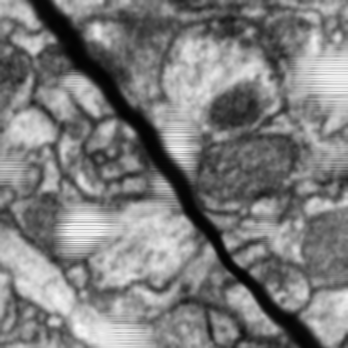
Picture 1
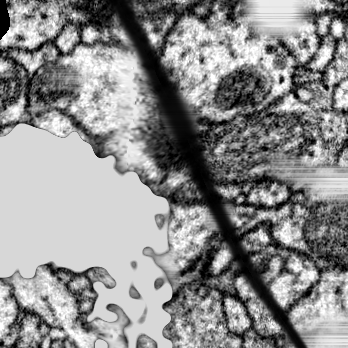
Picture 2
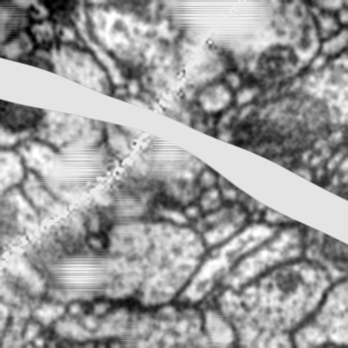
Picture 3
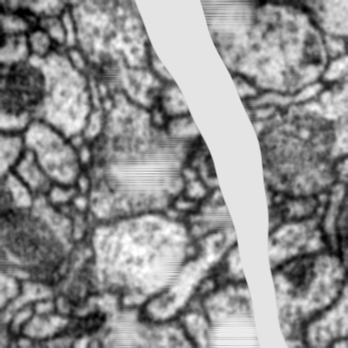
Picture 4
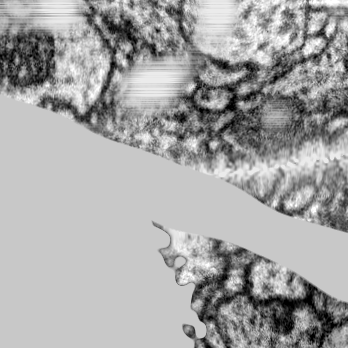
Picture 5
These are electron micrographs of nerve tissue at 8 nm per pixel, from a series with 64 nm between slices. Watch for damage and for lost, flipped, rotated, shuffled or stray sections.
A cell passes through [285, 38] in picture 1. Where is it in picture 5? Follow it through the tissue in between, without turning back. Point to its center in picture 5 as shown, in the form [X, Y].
[316, 20]

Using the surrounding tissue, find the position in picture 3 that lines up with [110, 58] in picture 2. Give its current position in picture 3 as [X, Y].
[83, 57]

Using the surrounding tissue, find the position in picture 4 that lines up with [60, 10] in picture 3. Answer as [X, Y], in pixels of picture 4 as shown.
[54, 16]

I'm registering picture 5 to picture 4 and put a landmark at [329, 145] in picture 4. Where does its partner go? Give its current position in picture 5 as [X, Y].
[307, 118]

